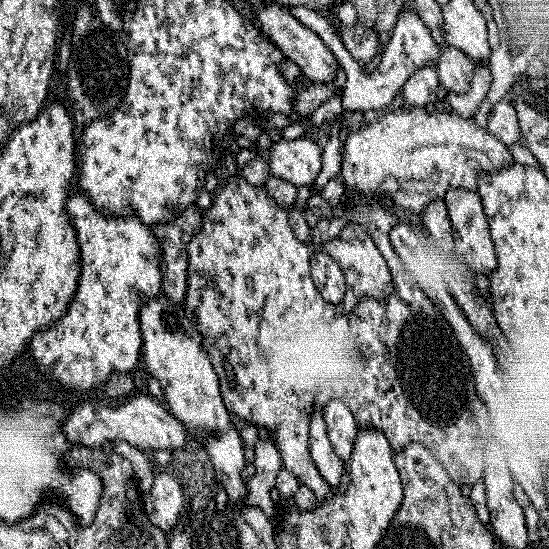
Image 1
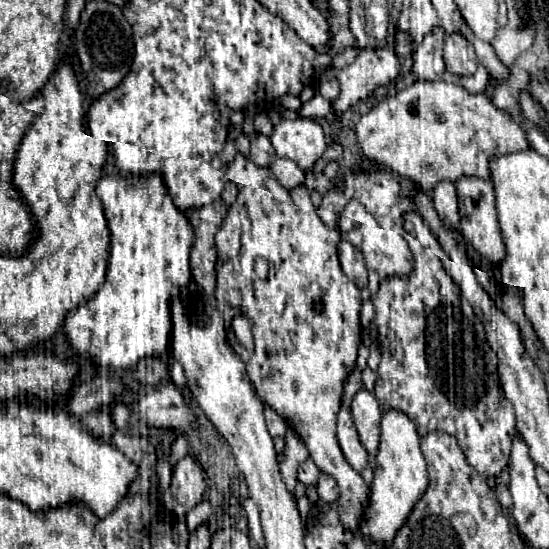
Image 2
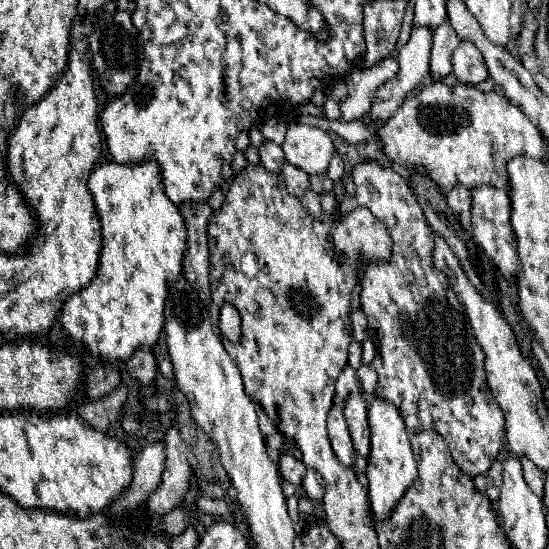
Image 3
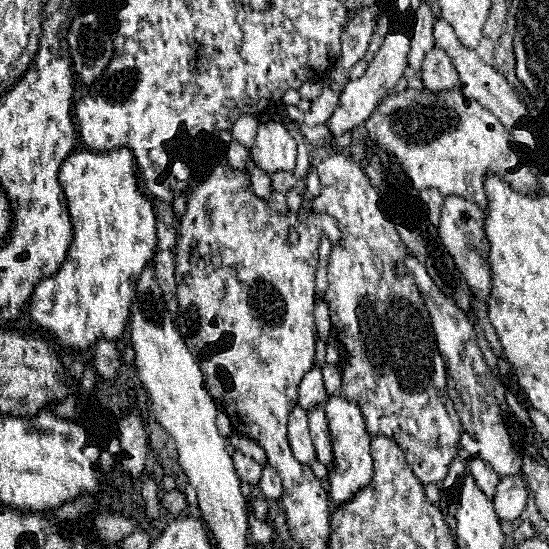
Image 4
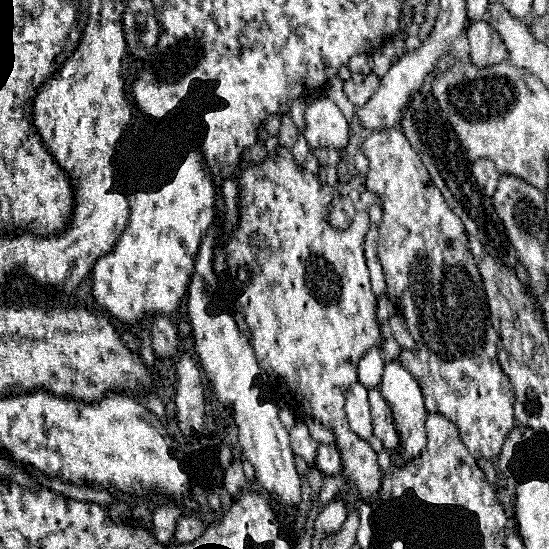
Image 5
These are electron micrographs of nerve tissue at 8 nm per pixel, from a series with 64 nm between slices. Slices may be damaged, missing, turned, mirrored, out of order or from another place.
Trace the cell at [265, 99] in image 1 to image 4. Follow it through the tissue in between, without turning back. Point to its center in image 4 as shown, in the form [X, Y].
[187, 60]

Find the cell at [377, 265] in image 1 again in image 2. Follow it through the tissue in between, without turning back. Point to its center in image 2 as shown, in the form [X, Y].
[378, 237]

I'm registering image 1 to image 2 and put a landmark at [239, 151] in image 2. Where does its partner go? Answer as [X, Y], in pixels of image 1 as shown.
[233, 173]

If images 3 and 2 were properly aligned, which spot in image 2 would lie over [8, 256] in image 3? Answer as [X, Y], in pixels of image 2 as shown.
[19, 260]

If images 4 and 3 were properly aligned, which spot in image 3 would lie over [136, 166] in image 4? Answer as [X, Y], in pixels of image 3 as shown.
[167, 172]

